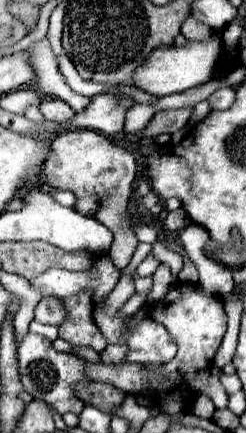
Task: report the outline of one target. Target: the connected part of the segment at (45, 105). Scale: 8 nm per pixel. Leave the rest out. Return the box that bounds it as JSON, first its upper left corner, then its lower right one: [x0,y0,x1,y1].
[40,99,74,123]

